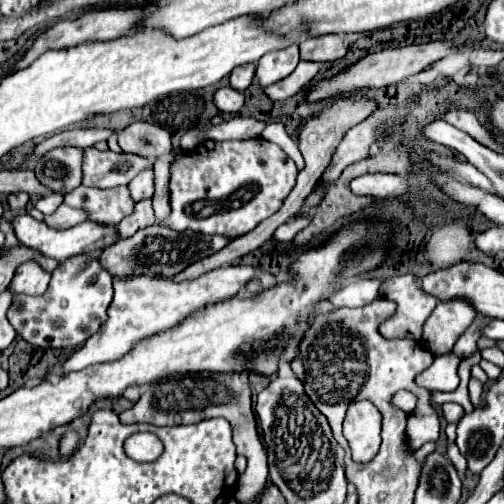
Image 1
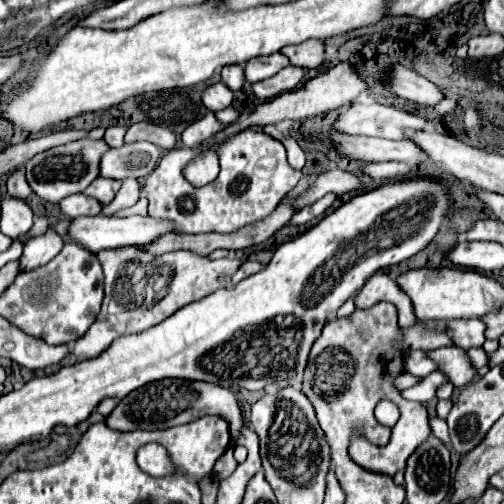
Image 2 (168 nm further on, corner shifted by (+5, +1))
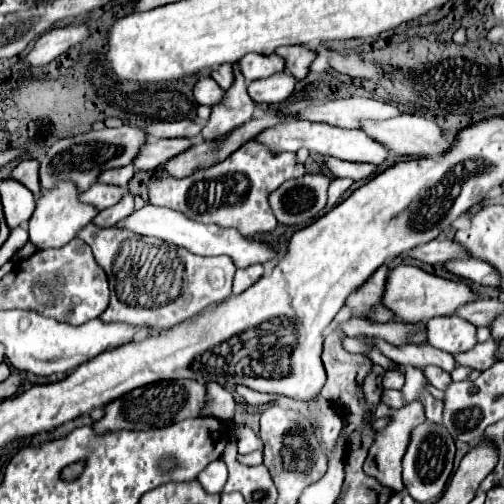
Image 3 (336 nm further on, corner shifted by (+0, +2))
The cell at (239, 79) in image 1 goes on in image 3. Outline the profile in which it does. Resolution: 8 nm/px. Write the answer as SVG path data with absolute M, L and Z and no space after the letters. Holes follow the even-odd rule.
M225 63L225 65L221 65L221 67L217 67L217 69L213 69L213 73L211 73L211 77L227 91L231 85L233 85L233 81L235 81L235 75L233 75L233 65L231 63Z

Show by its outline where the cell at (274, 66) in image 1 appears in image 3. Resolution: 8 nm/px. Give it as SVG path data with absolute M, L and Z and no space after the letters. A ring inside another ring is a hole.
M277 53L273 55L245 55L239 63L239 71L243 73L245 81L251 83L255 79L271 77L279 71L285 71L285 59L281 59Z

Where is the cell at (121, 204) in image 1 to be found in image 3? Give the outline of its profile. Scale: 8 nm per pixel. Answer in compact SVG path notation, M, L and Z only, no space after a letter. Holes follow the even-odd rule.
M125 165L125 167L117 167L113 171L105 171L99 179L99 183L105 183L105 185L115 185L115 187L123 187L127 189L127 183L129 179L133 177L133 167L131 165Z

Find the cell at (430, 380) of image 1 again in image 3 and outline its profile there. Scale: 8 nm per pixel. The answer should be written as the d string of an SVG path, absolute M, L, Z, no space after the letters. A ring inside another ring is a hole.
M395 369L395 371L387 371L383 377L383 387L385 389L401 389L405 383L405 377Z

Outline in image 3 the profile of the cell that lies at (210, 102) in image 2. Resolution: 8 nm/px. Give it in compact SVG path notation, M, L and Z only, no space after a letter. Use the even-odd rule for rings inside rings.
M211 77L199 79L193 91L195 91L197 103L199 103L199 105L207 105L207 107L213 107L213 105L221 103L223 97L225 97L225 91L223 91Z

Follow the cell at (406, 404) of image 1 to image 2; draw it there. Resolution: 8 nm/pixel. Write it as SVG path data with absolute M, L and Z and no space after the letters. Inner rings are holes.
M380 402L376 406L376 420L388 428L392 428L396 424L396 420L400 418L400 410L394 402Z

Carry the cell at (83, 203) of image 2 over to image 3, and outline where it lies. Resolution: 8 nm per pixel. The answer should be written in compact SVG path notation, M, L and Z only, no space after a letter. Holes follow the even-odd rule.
M95 183L93 187L89 187L89 191L81 193L79 201L83 203L89 203L93 205L97 211L105 209L105 207L111 207L113 203L117 203L123 195L123 189L121 187L109 187L109 185L101 185L101 183Z

